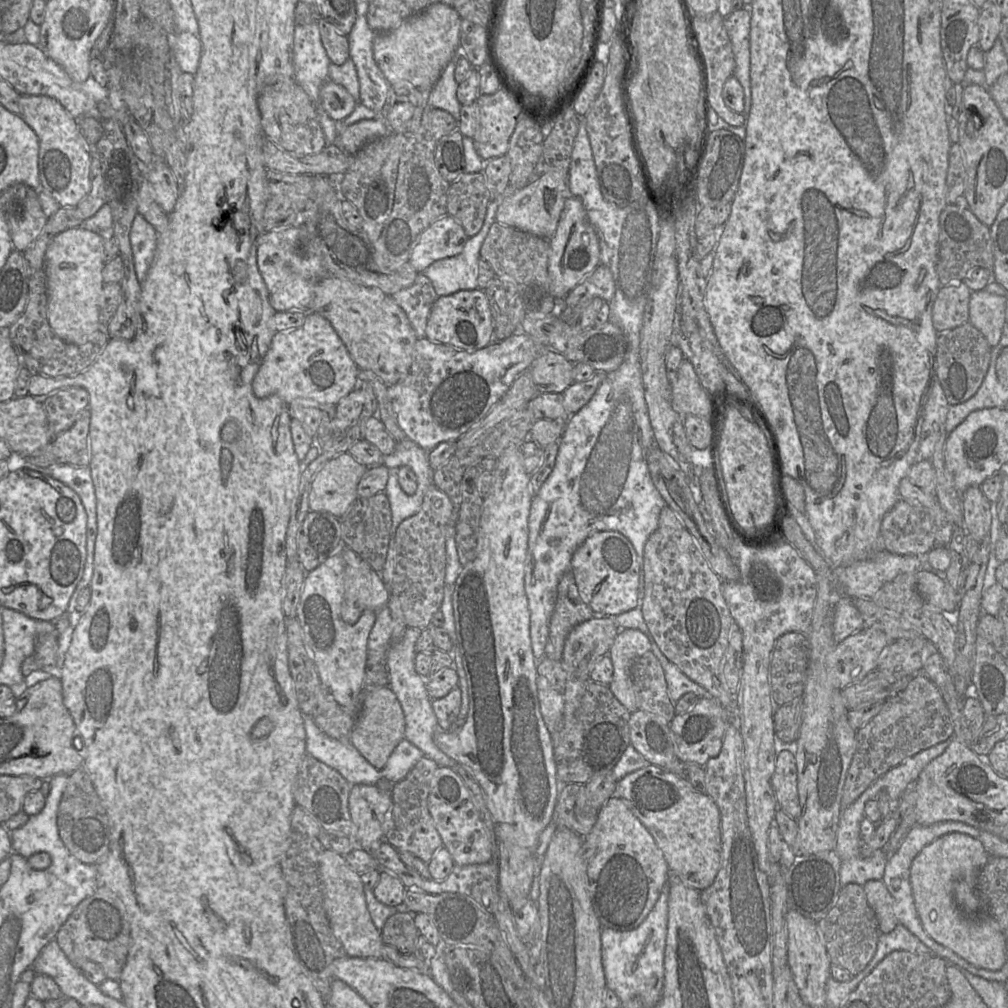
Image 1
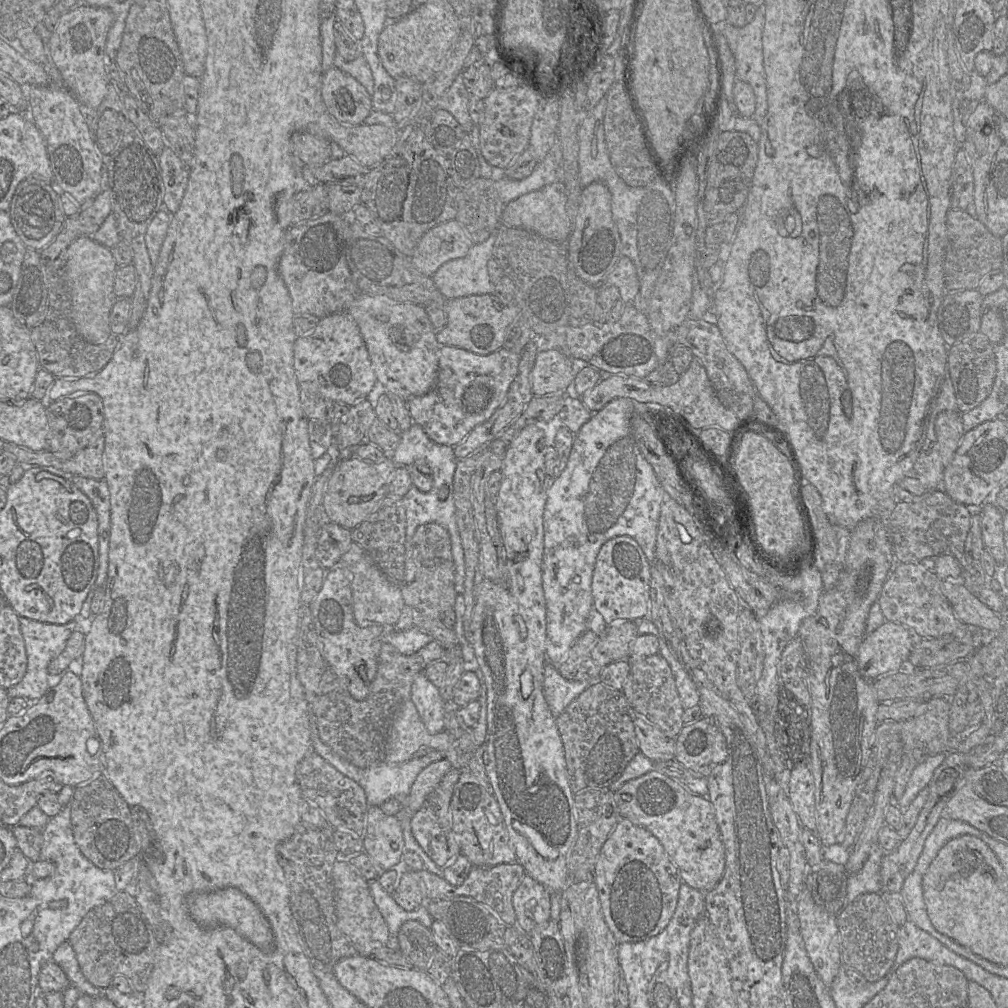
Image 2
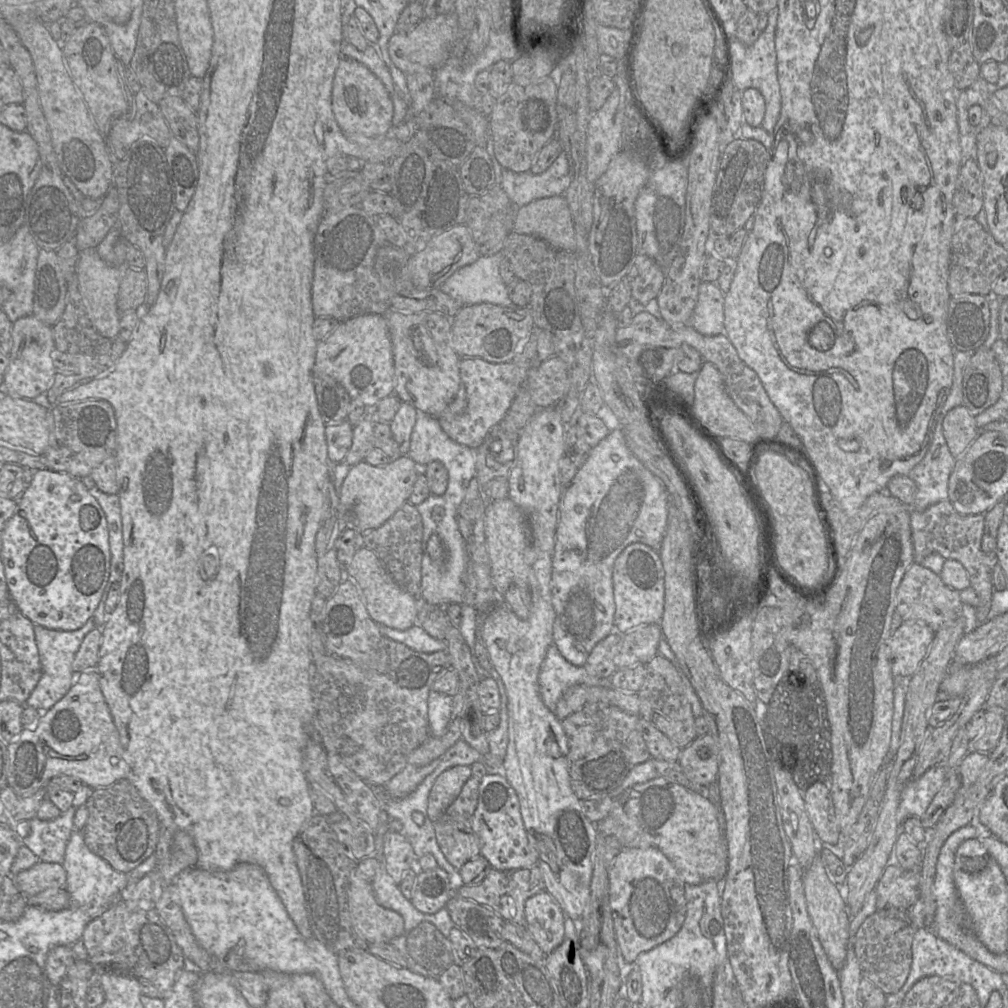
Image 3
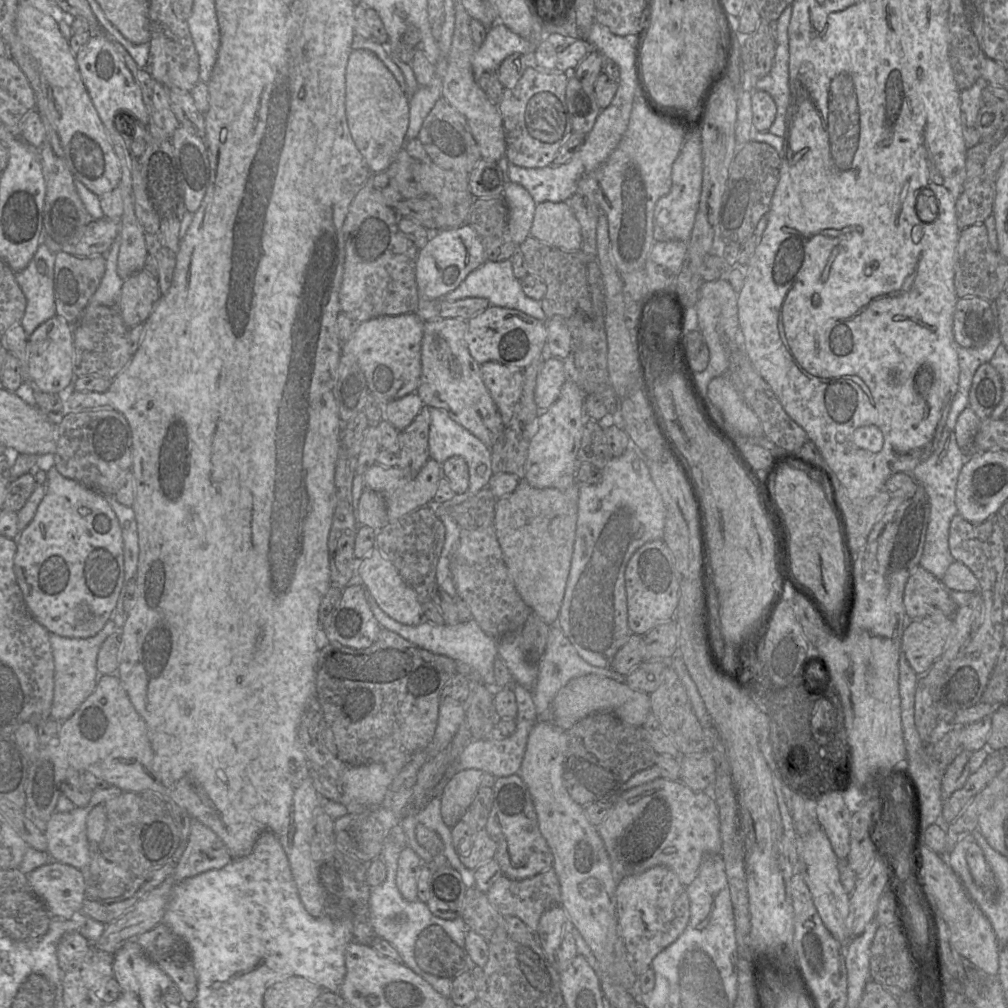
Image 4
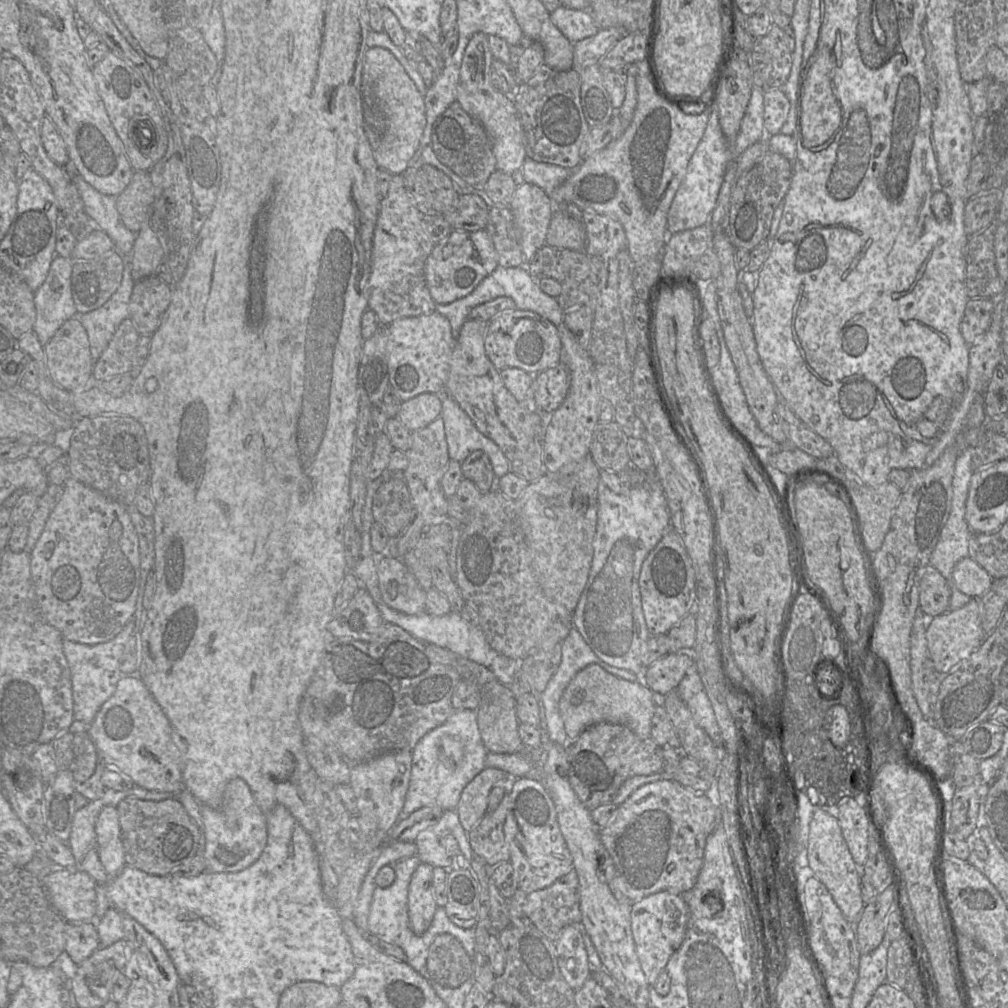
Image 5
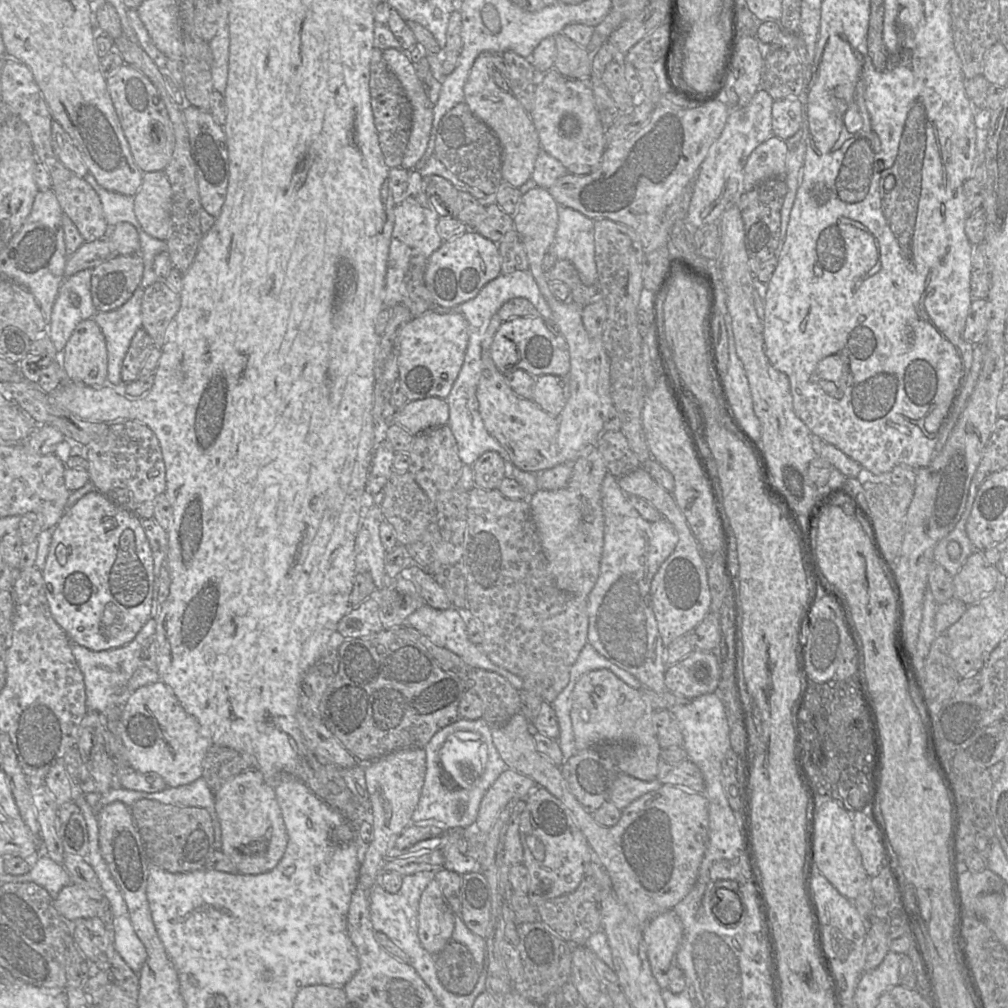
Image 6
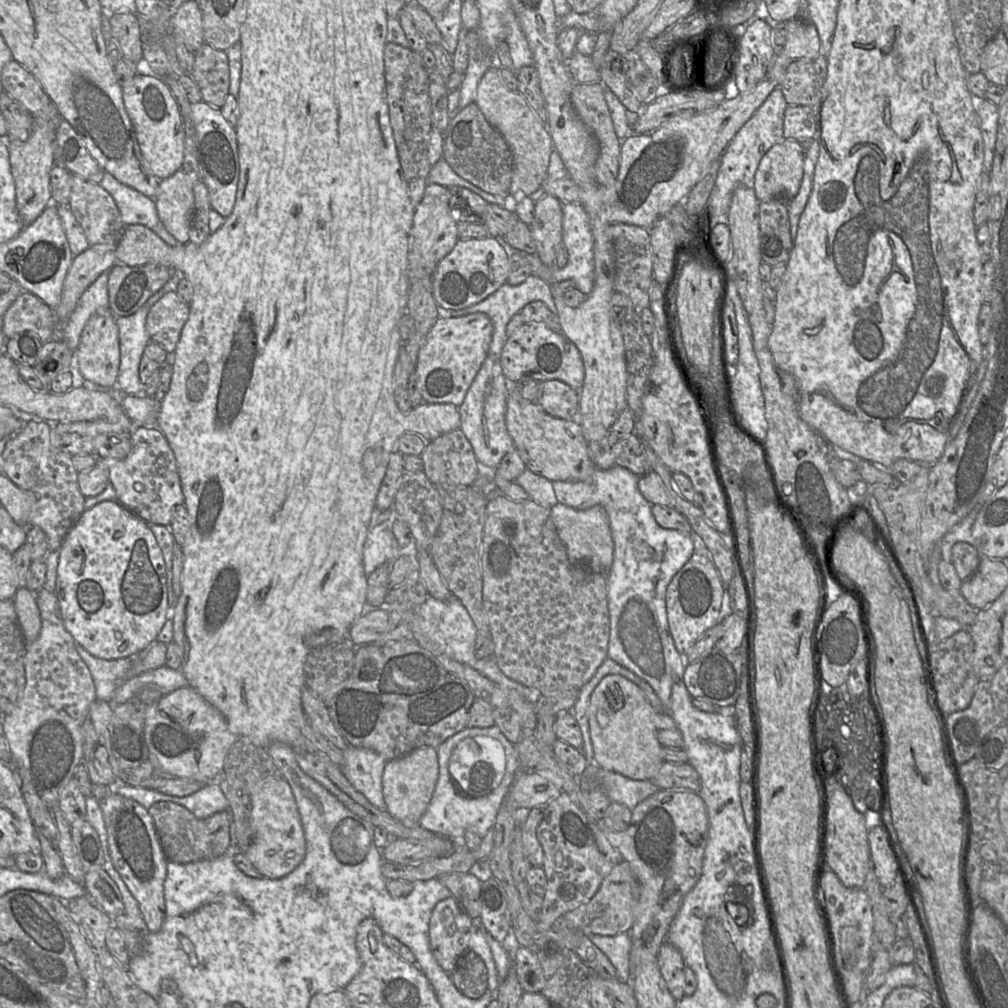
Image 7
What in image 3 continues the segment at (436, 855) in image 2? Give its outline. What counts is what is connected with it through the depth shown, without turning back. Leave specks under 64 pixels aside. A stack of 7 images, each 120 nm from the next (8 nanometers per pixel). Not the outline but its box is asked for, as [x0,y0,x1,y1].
[434,776,481,870]

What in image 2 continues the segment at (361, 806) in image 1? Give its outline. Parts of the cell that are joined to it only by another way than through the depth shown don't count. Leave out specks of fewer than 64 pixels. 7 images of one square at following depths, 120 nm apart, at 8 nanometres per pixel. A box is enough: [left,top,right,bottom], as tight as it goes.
[363,806,406,875]

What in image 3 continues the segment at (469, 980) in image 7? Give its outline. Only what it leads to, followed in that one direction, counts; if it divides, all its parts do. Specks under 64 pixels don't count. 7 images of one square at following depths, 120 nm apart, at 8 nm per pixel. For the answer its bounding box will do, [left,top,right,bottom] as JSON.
[407,922,462,977]

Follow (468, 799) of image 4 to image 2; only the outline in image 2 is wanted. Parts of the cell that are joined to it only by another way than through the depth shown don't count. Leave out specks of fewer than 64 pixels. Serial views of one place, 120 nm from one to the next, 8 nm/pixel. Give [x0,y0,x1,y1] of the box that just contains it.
[401,759,454,813]

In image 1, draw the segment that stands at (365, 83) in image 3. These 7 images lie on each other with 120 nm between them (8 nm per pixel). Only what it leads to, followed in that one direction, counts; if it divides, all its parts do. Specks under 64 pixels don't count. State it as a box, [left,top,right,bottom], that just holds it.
[320,80,359,122]

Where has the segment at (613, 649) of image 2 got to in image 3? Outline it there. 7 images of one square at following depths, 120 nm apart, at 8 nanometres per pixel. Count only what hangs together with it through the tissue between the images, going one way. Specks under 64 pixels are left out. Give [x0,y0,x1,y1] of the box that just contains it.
[614,623,663,669]

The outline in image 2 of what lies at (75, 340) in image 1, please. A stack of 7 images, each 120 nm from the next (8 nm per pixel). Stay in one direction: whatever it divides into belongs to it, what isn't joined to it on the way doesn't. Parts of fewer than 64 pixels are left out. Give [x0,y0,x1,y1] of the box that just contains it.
[64,237,117,343]

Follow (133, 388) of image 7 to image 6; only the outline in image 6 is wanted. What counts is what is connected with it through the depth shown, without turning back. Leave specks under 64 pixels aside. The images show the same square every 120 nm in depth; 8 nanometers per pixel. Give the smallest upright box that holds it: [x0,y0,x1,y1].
[93,286,145,384]

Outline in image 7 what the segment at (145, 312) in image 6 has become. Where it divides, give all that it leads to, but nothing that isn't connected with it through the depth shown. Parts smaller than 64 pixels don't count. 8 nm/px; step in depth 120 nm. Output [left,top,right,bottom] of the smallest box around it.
[146,292,189,354]

